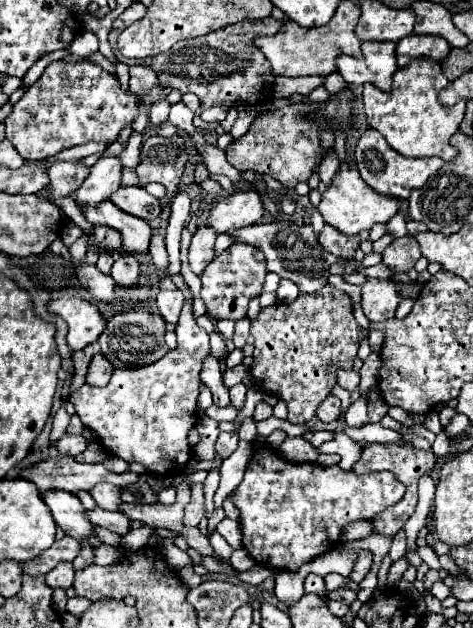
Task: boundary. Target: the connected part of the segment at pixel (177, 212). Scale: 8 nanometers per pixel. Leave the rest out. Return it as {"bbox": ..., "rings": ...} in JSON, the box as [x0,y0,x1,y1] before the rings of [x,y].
{"bbox":[165,190,189,274],"rings":[[[185,190],[177,192],[171,204],[171,216],[167,224],[167,236],[165,236],[165,246],[169,252],[169,272],[177,274],[181,272],[181,260],[179,260],[179,242],[181,242],[181,230],[185,222],[189,220],[189,194]]]}

